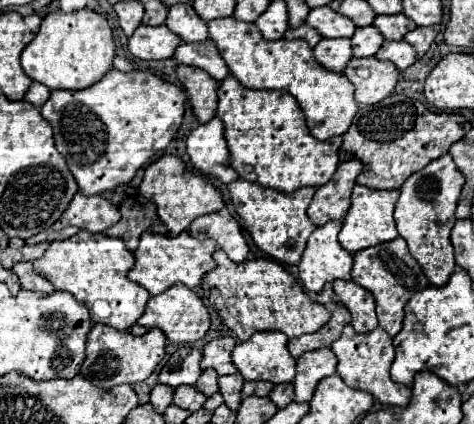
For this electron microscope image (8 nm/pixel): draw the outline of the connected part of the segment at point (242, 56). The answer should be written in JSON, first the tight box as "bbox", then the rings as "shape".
{"bbox":[208,16,358,140],"shape":[[[232,16],[212,20],[208,28],[210,38],[216,42],[220,56],[230,68],[230,74],[234,74],[246,88],[290,92],[298,100],[314,138],[328,140],[332,136],[342,136],[350,128],[352,118],[358,110],[354,100],[354,86],[344,74],[320,66],[308,42],[284,38],[268,42],[262,38],[260,30],[254,24],[246,24]]]}

